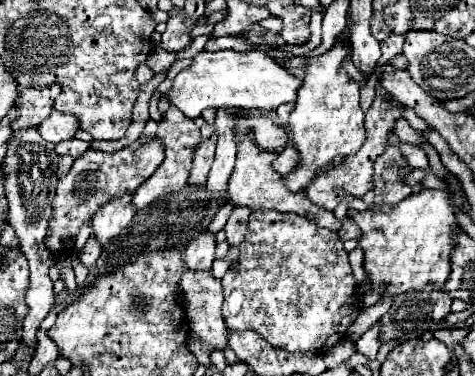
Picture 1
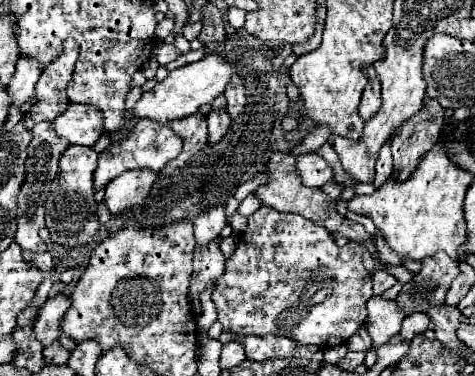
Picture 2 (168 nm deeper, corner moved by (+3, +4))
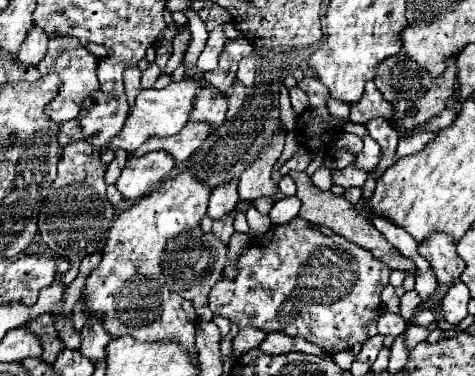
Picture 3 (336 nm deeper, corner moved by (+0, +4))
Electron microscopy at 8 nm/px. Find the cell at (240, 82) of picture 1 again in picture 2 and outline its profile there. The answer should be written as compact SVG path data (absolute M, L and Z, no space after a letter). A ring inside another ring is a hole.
M221 55L203 57L201 61L189 63L185 67L179 67L179 69L171 71L151 91L143 93L143 97L135 103L133 111L139 119L151 119L151 121L157 121L161 125L167 125L169 121L175 121L175 119L181 119L181 117L189 117L195 111L199 111L201 105L211 103L215 97L219 97L233 73L239 73L239 75L245 77L245 71L243 71L241 65L231 67L231 63Z

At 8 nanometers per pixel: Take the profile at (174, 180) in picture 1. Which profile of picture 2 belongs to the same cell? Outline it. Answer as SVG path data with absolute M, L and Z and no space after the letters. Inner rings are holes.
M195 113L191 117L171 121L169 127L183 139L183 151L159 175L167 175L167 173L173 173L175 169L179 169L193 153L203 149L207 143L207 115L205 113Z

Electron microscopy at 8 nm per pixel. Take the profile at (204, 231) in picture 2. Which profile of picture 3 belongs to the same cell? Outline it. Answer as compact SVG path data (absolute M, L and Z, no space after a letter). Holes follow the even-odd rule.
M230 181L212 191L210 203L208 203L208 217L222 219L224 215L228 215L236 209L236 203L240 201L238 193L236 193L236 185L238 185L238 181Z

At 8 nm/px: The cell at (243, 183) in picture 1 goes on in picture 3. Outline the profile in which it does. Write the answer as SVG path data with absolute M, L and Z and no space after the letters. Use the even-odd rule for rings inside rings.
M290 171L288 175L294 179L294 183L296 183L296 197L302 201L302 209L300 209L298 217L304 217L304 219L308 219L310 223L316 223L316 225L330 227L334 233L338 233L338 235L346 237L348 241L352 241L352 243L368 249L380 263L388 265L390 269L400 269L400 271L406 271L406 273L414 273L414 263L412 263L408 257L400 255L400 253L382 237L382 233L376 231L376 227L374 227L368 219L364 219L362 215L358 215L358 213L354 211L354 205L352 205L348 199L338 197L338 195L334 195L332 191L320 191L320 189L312 183L312 179L310 179L310 175L308 175L306 171Z

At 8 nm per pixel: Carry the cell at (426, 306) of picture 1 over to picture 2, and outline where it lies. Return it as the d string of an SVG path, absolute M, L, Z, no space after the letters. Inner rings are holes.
M445 253L427 257L427 261L421 263L421 273L415 275L411 283L403 285L397 297L397 305L405 309L407 315L425 313L429 303L445 303L445 293L449 291L453 279L459 275L459 261L451 261L451 257Z

